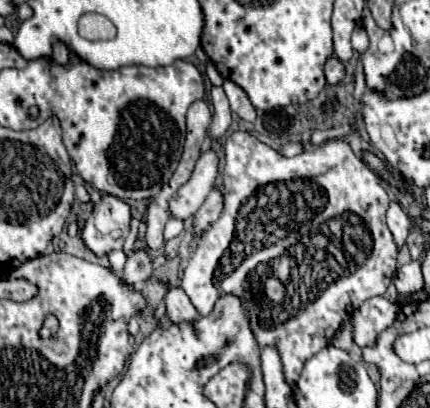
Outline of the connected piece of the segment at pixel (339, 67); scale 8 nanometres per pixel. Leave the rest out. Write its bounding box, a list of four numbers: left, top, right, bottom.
[325,57,345,83]

